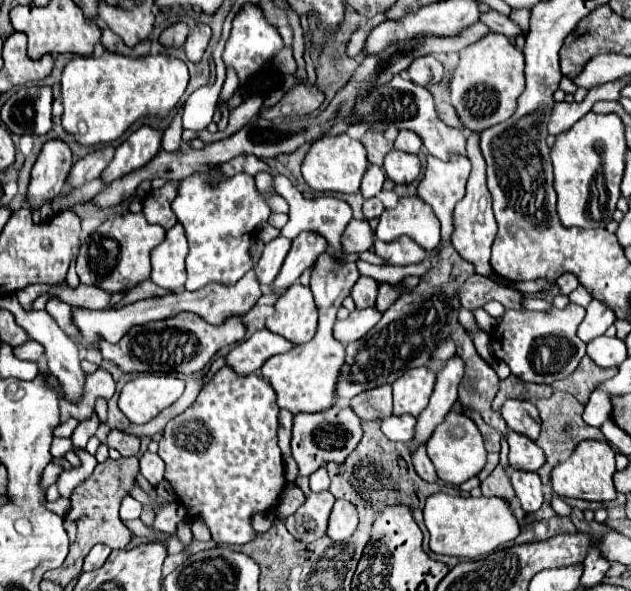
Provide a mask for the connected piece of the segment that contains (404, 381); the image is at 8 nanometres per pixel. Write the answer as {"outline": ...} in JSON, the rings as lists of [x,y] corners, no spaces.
{"outline":[[[417,367],[405,371],[397,381],[393,381],[393,413],[395,415],[413,415],[417,417],[429,403],[429,397],[435,387],[435,375],[429,375],[427,367]]]}

